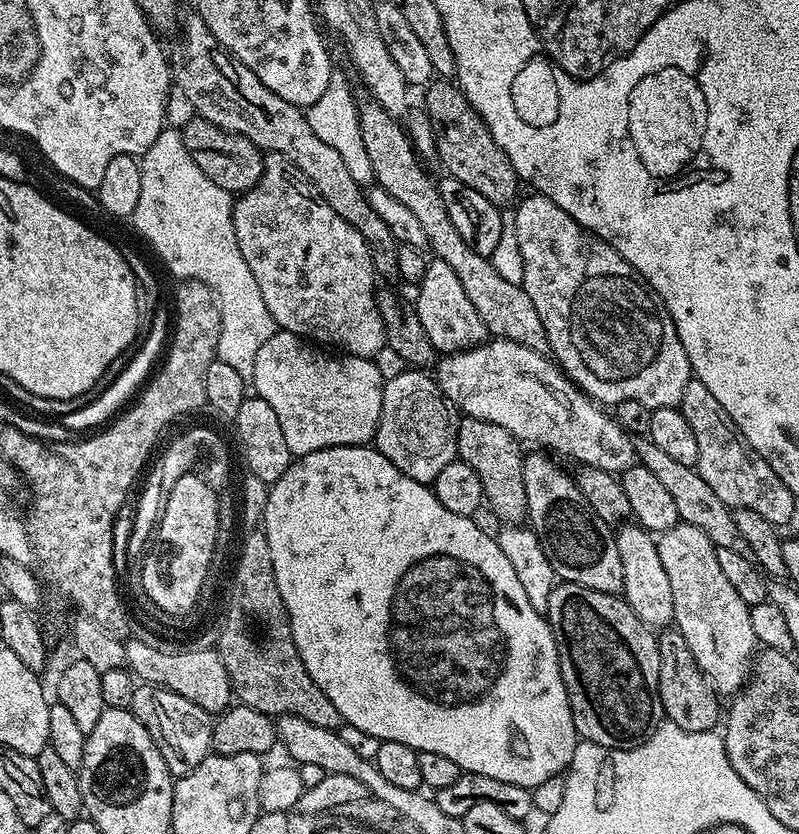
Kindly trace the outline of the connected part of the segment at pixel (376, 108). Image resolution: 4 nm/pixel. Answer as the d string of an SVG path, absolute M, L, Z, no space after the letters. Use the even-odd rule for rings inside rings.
M364 98L358 104L360 110L360 129L362 142L366 146L366 154L370 158L373 181L386 190L386 194L394 194L402 206L407 206L416 215L422 231L426 233L428 248L437 260L446 262L454 274L458 274L458 282L462 282L462 290L466 290L466 298L478 310L478 318L482 318L485 333L489 337L518 342L518 346L526 346L535 352L549 351L546 338L546 326L542 326L542 318L538 318L538 310L534 302L530 302L530 294L519 284L506 282L498 270L494 270L491 259L482 254L474 254L462 234L454 230L454 222L450 222L450 214L446 214L446 206L442 202L437 181L431 180L424 173L412 144L403 130L399 128L397 117L391 116L377 100Z

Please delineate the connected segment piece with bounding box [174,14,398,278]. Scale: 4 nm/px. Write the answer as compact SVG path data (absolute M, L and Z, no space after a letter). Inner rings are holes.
M199 14L183 17L185 24L184 37L180 40L180 49L174 56L174 84L188 104L196 108L195 115L206 122L214 122L227 132L242 134L254 142L260 151L267 154L282 154L282 158L290 158L298 170L322 194L326 206L334 210L334 214L342 214L358 234L368 244L372 252L372 266L377 277L390 278L396 276L396 249L398 247L394 234L390 234L390 226L378 218L374 206L370 206L365 189L354 182L350 170L343 164L341 156L314 134L310 127L305 109L296 108L286 98L278 98L274 90L270 90L254 74L254 70L233 58L210 34L206 22Z

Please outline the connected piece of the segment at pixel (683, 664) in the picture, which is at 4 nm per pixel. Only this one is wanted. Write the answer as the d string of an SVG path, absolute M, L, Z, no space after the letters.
M675 630L661 631L658 636L658 658L658 690L667 723L676 724L687 732L713 731L722 720L722 700L698 662L694 662L694 654L690 654L686 638Z

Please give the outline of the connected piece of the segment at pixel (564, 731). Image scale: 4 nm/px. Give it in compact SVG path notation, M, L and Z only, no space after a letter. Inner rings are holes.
M349 446L347 448L323 448L322 450L314 450L305 456L295 457L286 470L286 474L282 474L282 478L275 480L268 489L268 501L264 510L262 530L266 534L266 542L270 542L270 562L274 566L274 578L278 582L278 594L282 594L282 602L288 611L294 646L298 646L298 654L302 658L310 678L314 678L314 682L322 690L322 694L326 694L326 698L330 698L330 702L334 702L341 721L345 725L349 724L347 726L349 729L364 732L368 738L376 742L382 740L403 742L404 745L413 748L415 752L443 754L446 758L452 759L453 762L458 762L461 772L486 774L490 778L499 778L501 782L514 782L514 786L522 786L523 788L534 789L546 779L559 776L567 769L568 764L574 758L578 737L572 717L572 707L566 694L566 686L562 682L562 670L558 662L554 634L550 630L547 619L541 612L534 610L534 606L530 606L530 598L526 598L525 592L522 591L522 585L518 582L518 577L514 575L514 570L510 566L509 560L506 559L506 554L502 554L499 539L482 534L482 530L478 530L478 526L474 526L471 516L453 514L451 510L446 510L446 506L442 506L442 502L438 502L438 498L429 485L414 482L414 478L402 474L402 470L398 470L398 466L394 466L394 462L390 462L390 458L386 458L381 452L376 451L375 447Z

